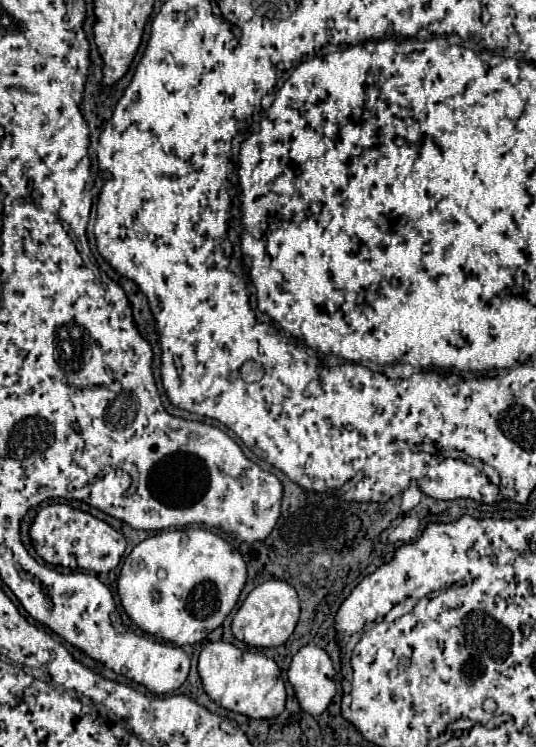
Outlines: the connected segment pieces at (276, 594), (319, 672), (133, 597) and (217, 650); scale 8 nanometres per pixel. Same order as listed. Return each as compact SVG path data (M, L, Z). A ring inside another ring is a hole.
M266 581L258 585L250 595L244 599L242 607L236 611L232 619L232 633L238 641L244 641L250 647L266 649L266 647L278 647L282 645L294 631L300 615L300 603L296 597L296 591L286 581Z
M314 643L304 645L290 663L288 681L294 687L302 711L318 717L336 695L334 667L324 649Z
M172 529L162 531L146 541L138 543L124 559L118 577L118 595L128 617L146 633L164 639L174 645L192 645L202 641L210 631L222 625L226 615L238 603L238 597L246 583L246 563L238 549L226 543L222 537L206 529ZM154 593L160 597L154 599Z
M208 643L198 657L198 673L204 691L228 711L246 715L250 719L272 719L284 711L286 689L278 665L256 651L238 649L232 643Z

